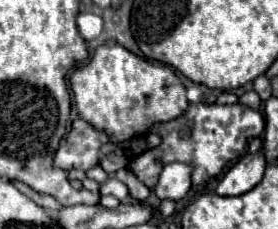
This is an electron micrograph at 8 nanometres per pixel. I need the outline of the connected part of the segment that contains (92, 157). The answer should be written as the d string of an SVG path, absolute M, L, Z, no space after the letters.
M77 117L71 125L71 131L67 139L59 143L59 149L55 151L53 165L57 169L81 169L87 171L95 165L99 165L99 149L109 143L111 137L107 133L95 129L91 123Z

